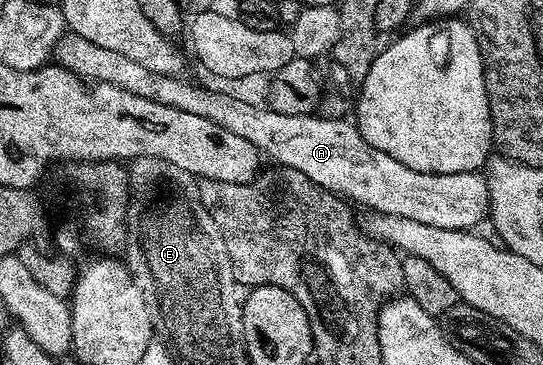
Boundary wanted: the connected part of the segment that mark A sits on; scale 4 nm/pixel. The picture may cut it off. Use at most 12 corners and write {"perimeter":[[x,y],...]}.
{"perimeter":[[73,34],[83,81],[200,114],[275,165],[371,213],[464,232],[490,211],[481,171],[396,162],[357,123],[201,92]]}

